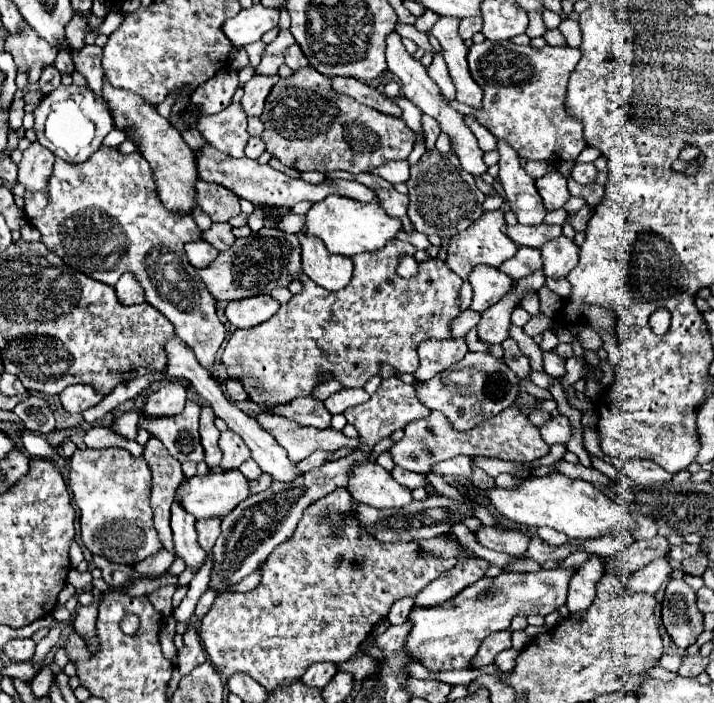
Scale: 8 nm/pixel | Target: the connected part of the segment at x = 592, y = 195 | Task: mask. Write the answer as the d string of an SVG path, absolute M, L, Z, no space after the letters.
M569 179L567 187L569 187L569 193L571 193L571 195L583 197L583 199L585 199L591 207L595 207L595 205L601 201L601 197L603 197L603 187L597 183L590 185L579 185L577 181Z

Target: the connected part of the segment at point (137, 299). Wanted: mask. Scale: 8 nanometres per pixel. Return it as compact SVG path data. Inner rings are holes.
M123 273L115 285L115 291L117 291L117 299L123 305L137 305L145 301L145 291L141 291L141 283L137 283L135 275Z

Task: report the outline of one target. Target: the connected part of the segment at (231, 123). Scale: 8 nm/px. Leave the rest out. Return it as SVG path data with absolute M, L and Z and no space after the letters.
M238 87L226 110L203 117L197 125L205 141L229 157L245 157L243 149L249 139L247 115L240 105L243 93L242 87Z

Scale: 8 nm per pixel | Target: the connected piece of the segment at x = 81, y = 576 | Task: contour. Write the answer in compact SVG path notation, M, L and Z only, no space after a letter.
M75 568L70 569L68 576L67 576L67 582L72 584L77 591L85 590L87 586L89 586L92 581L92 575L91 572L86 571L84 573L79 573Z

